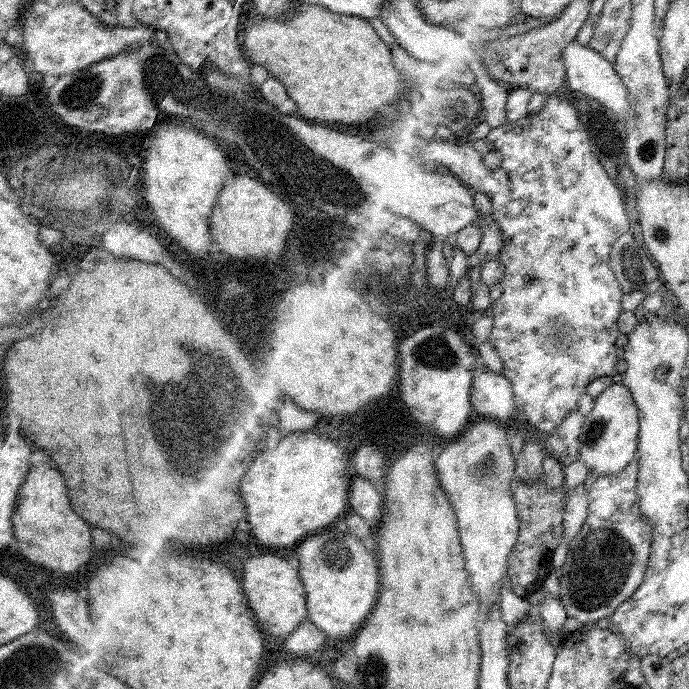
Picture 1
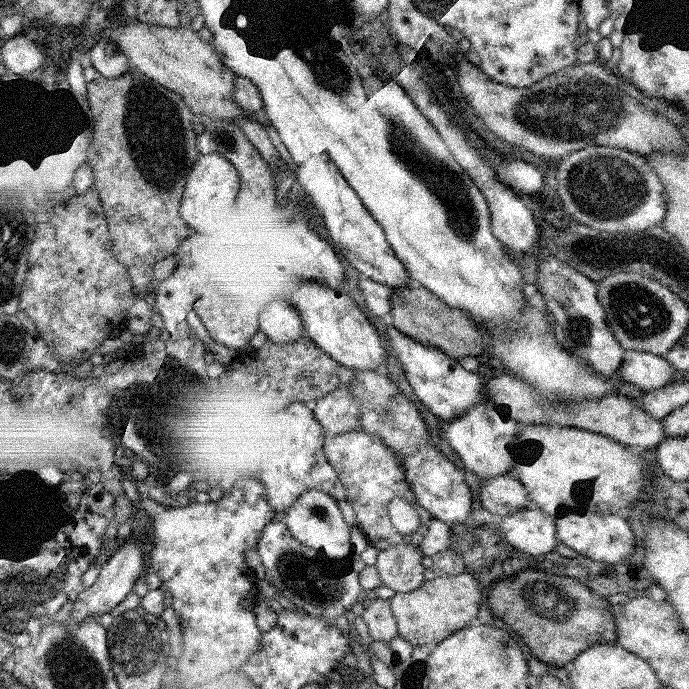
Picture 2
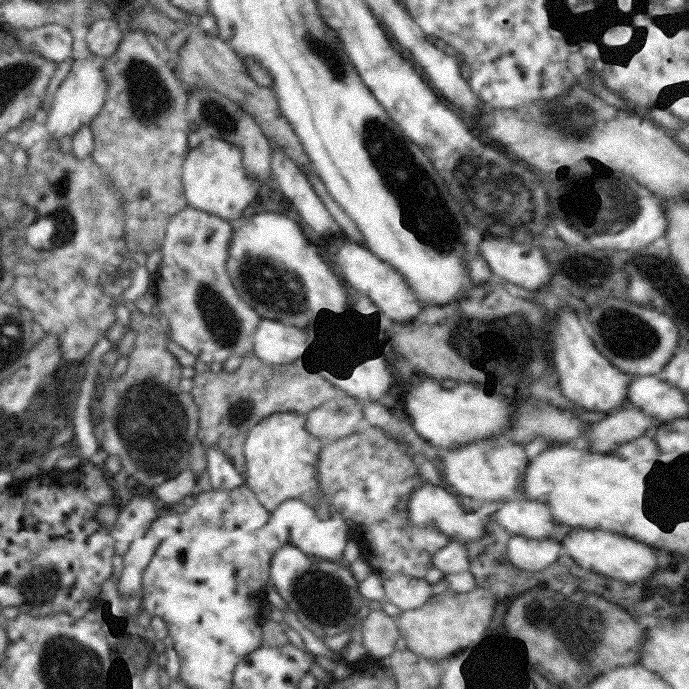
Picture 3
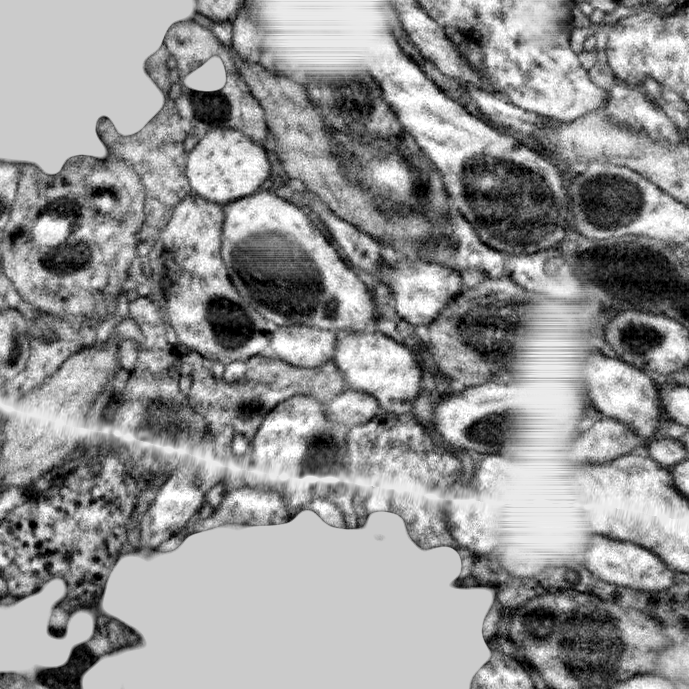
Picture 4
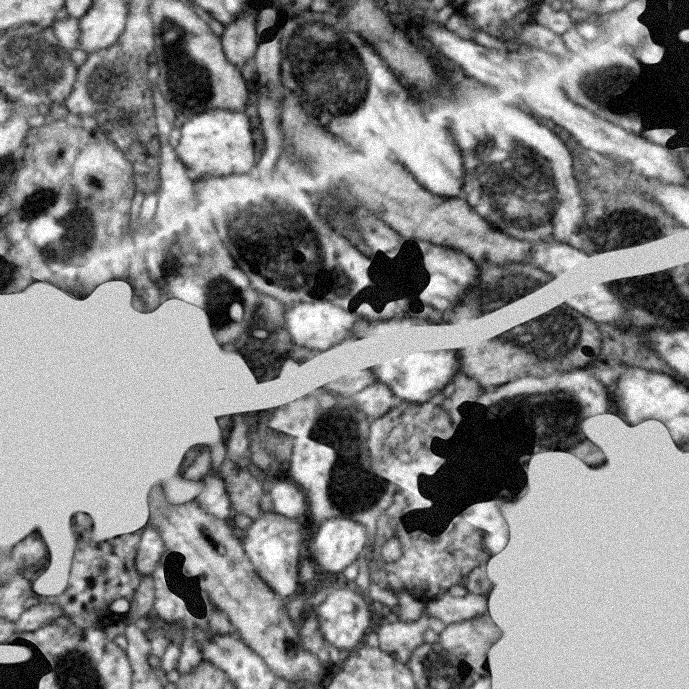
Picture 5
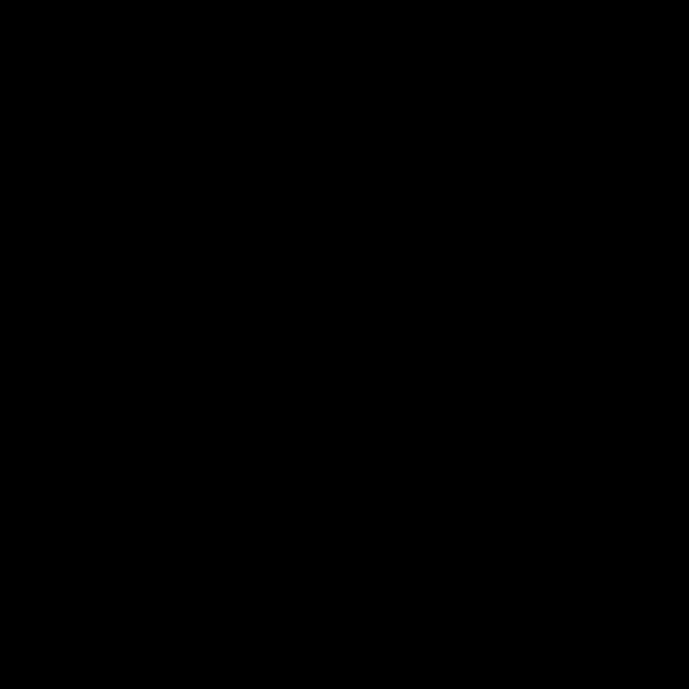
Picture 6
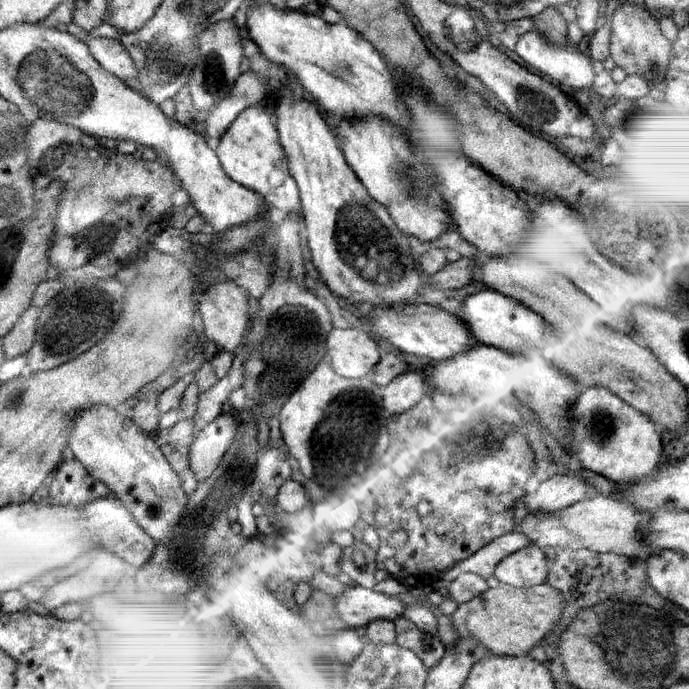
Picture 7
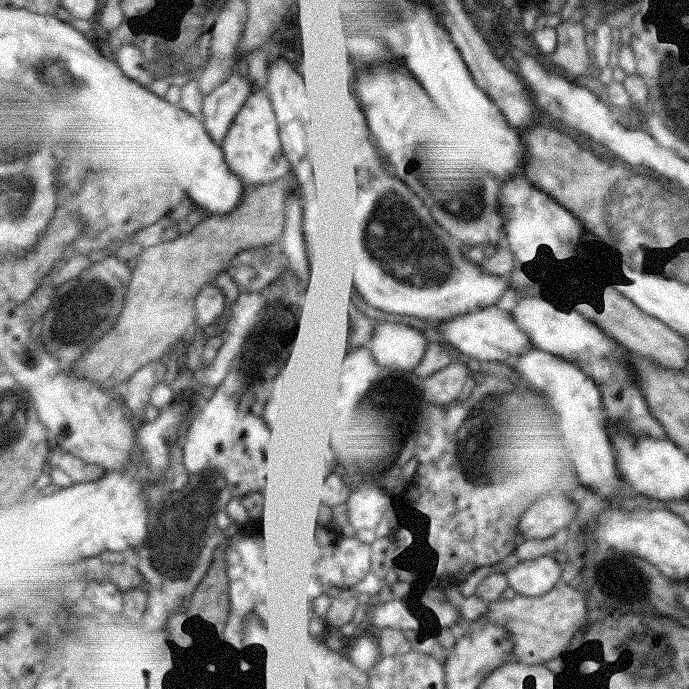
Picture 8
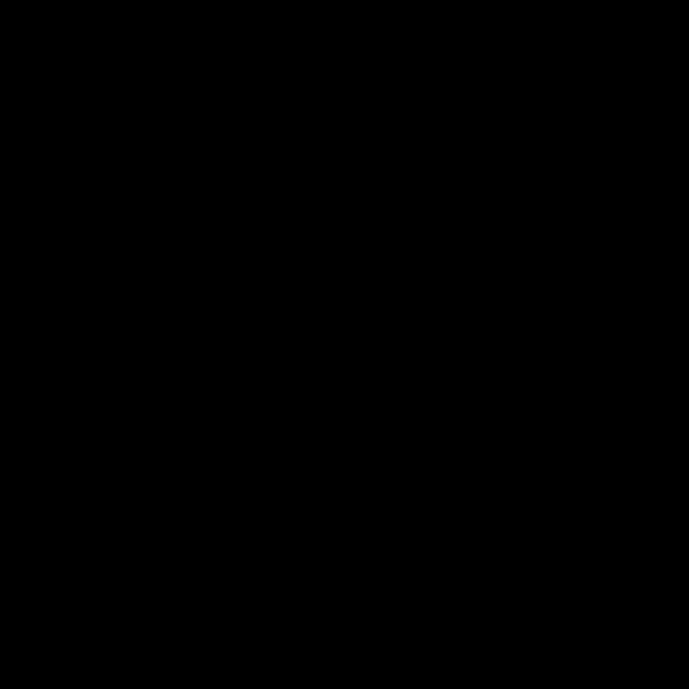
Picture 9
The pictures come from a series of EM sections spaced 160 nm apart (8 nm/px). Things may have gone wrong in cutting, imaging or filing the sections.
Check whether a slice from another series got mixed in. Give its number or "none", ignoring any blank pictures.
1

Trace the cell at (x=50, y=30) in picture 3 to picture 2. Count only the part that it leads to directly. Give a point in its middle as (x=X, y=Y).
(x=21, y=56)

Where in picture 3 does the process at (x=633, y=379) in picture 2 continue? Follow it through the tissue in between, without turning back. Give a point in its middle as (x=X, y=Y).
(x=665, y=403)

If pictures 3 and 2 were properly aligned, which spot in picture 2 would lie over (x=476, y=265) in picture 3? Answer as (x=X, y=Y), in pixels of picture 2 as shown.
(x=497, y=249)

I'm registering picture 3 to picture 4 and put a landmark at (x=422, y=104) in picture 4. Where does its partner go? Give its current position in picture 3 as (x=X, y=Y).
(x=419, y=106)

